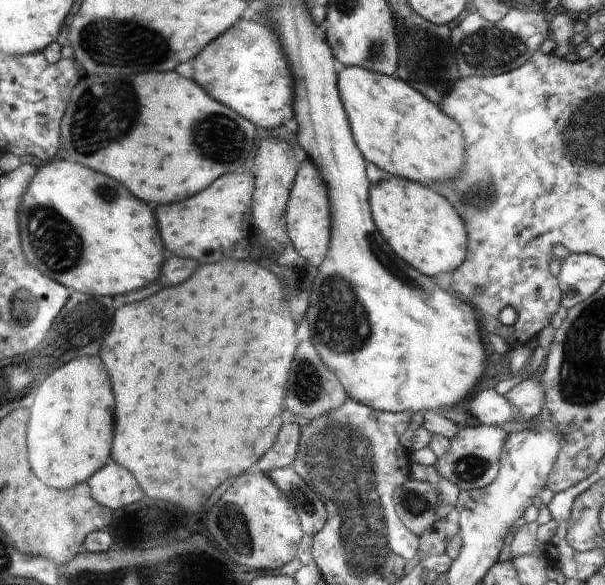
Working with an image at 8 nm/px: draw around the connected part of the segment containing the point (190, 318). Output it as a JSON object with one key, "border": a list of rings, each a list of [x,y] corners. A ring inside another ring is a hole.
{"border":[[[227,259],[199,267],[177,287],[165,287],[143,301],[121,307],[115,311],[113,329],[117,339],[107,337],[101,347],[117,399],[111,457],[139,477],[139,485],[149,497],[165,499],[185,507],[189,513],[197,513],[209,497],[215,497],[219,485],[235,481],[235,475],[247,473],[247,469],[253,471],[255,462],[273,447],[281,425],[287,423],[283,421],[287,417],[285,387],[291,361],[301,345],[299,321],[289,311],[287,289],[267,265]],[[143,325],[149,331],[139,337],[135,329]]]}

